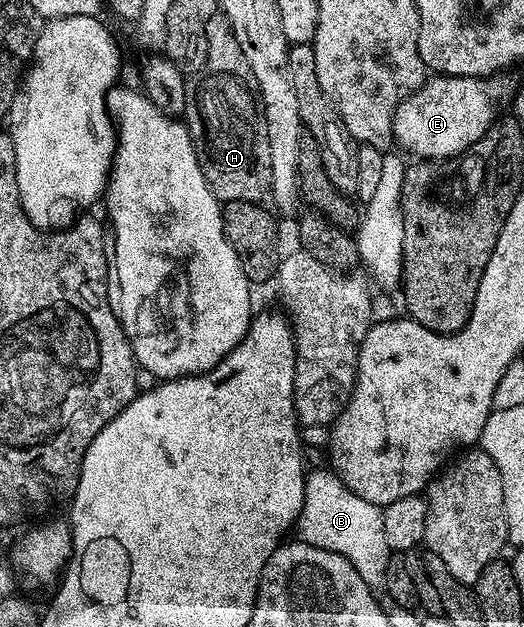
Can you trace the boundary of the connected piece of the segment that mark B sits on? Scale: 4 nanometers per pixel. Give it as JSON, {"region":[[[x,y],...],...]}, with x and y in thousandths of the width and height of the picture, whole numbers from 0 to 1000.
{"region":[[[605,745],[584,756],[578,812],[563,836],[563,853],[573,864],[662,888],[704,936],[719,939],[733,931],[746,880],[739,856],[731,856],[731,813],[676,786],[641,751]]]}

